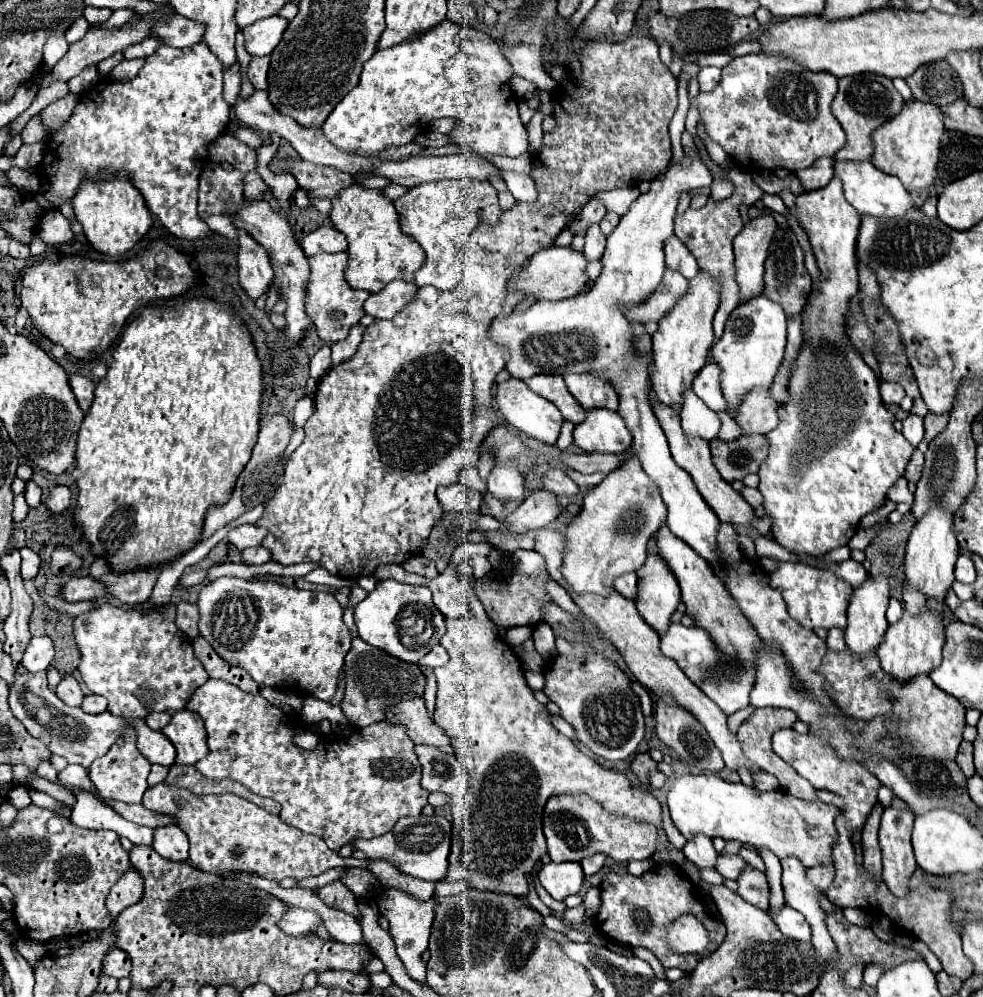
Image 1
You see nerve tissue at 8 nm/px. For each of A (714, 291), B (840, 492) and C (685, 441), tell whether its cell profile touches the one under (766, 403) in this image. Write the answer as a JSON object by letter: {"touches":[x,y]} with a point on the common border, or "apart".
{"A":"apart","B":{"touches":[778,421]},"C":"apart"}

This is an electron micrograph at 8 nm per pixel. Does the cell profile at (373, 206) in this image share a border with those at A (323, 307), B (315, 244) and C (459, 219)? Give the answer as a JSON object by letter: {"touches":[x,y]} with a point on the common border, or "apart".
{"A":{"touches":[346,279]},"B":{"touches":[343,233]},"C":{"touches":[410,236]}}

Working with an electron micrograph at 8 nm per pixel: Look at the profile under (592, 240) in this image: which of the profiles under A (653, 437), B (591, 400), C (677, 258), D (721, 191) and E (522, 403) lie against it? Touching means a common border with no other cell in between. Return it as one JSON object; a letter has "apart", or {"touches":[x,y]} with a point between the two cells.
{"A":{"touches":[604,247]},"B":"apart","C":"apart","D":"apart","E":"apart"}

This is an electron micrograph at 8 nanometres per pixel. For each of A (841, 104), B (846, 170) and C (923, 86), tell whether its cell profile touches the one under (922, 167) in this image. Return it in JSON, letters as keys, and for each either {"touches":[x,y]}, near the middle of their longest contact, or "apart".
{"A":{"touches":[879,126]},"B":{"touches":[891,174]},"C":{"touches":[928,102]}}

